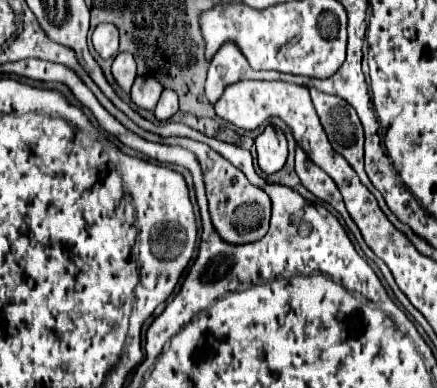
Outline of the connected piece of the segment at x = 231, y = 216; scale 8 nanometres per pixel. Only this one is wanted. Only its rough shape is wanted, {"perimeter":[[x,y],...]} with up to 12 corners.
{"perimeter":[[166,136],[196,154],[216,232],[230,244],[268,232],[270,196],[210,146]]}

